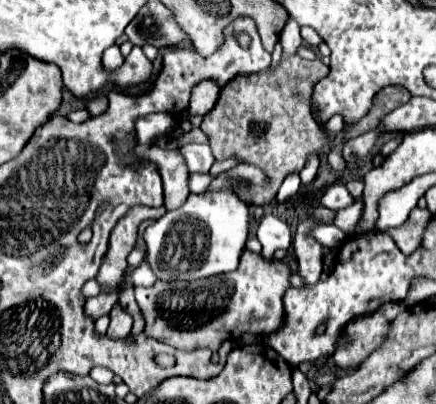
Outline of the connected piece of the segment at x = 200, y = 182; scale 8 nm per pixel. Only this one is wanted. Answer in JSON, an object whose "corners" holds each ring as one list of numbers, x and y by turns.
{"corners":[[190,174,190,190,192,192,204,192,212,184,212,176,208,178,206,174]]}

